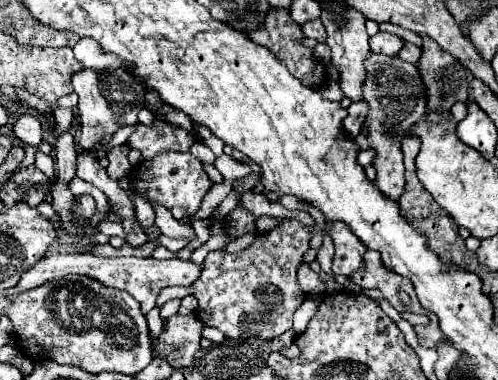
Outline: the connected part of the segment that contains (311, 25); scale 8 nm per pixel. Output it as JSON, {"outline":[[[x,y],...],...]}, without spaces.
{"outline":[[[321,19],[307,21],[307,23],[303,25],[303,33],[305,33],[305,37],[313,37],[313,39],[317,39],[317,41],[325,41],[325,39],[327,39]]]}

